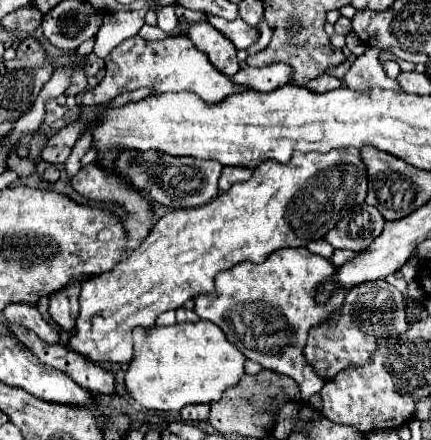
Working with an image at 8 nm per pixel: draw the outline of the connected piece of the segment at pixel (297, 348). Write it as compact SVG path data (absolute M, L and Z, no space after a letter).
M281 248L277 252L271 252L267 256L267 260L261 264L239 262L239 264L219 272L215 292L213 294L197 294L193 298L195 312L199 318L217 324L225 332L227 340L231 344L235 344L237 350L241 350L247 360L261 364L265 370L273 370L273 372L293 378L301 388L303 400L309 400L315 392L319 392L323 388L325 382L317 376L317 372L313 372L313 368L305 366L303 348L305 348L307 332L311 326L327 320L331 316L331 312L343 304L345 294L347 294L345 290L341 294L333 294L333 300L323 306L315 302L317 286L321 284L321 280L327 280L329 276L333 276L333 272L335 272L335 266L329 260L325 260L323 256L311 254L307 248Z

